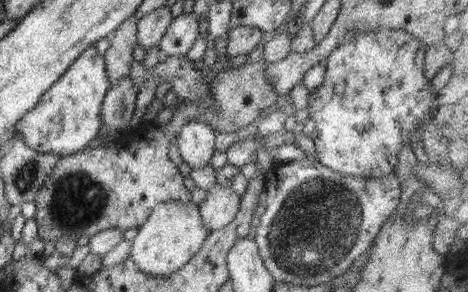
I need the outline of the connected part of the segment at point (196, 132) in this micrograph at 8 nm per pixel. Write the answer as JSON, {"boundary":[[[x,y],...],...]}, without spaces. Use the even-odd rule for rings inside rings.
{"boundary":[[[191,119],[183,125],[176,139],[180,156],[192,168],[208,164],[216,151],[215,136],[206,122]]]}

